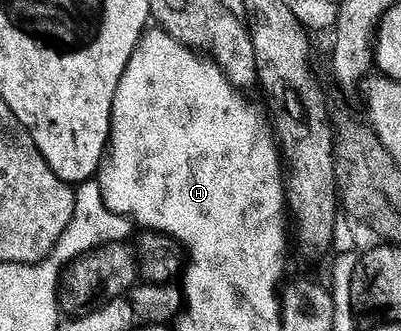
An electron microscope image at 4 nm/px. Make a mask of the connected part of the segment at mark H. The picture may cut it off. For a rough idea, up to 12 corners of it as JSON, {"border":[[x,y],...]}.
{"border":[[148,28],[110,211],[193,231],[191,283],[282,286],[279,147],[212,60]]}

